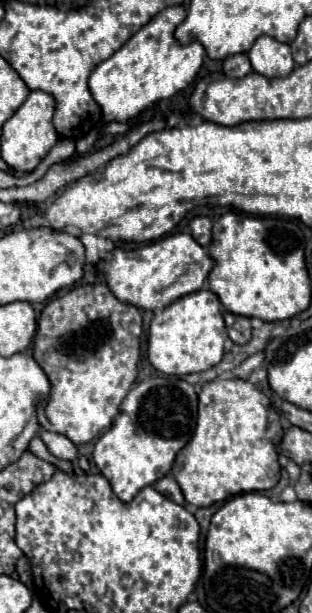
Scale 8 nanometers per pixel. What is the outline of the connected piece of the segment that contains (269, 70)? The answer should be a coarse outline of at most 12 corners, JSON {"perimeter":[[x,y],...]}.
{"perimeter":[[268,35],[248,51],[252,69],[286,77],[294,69],[290,47]]}

